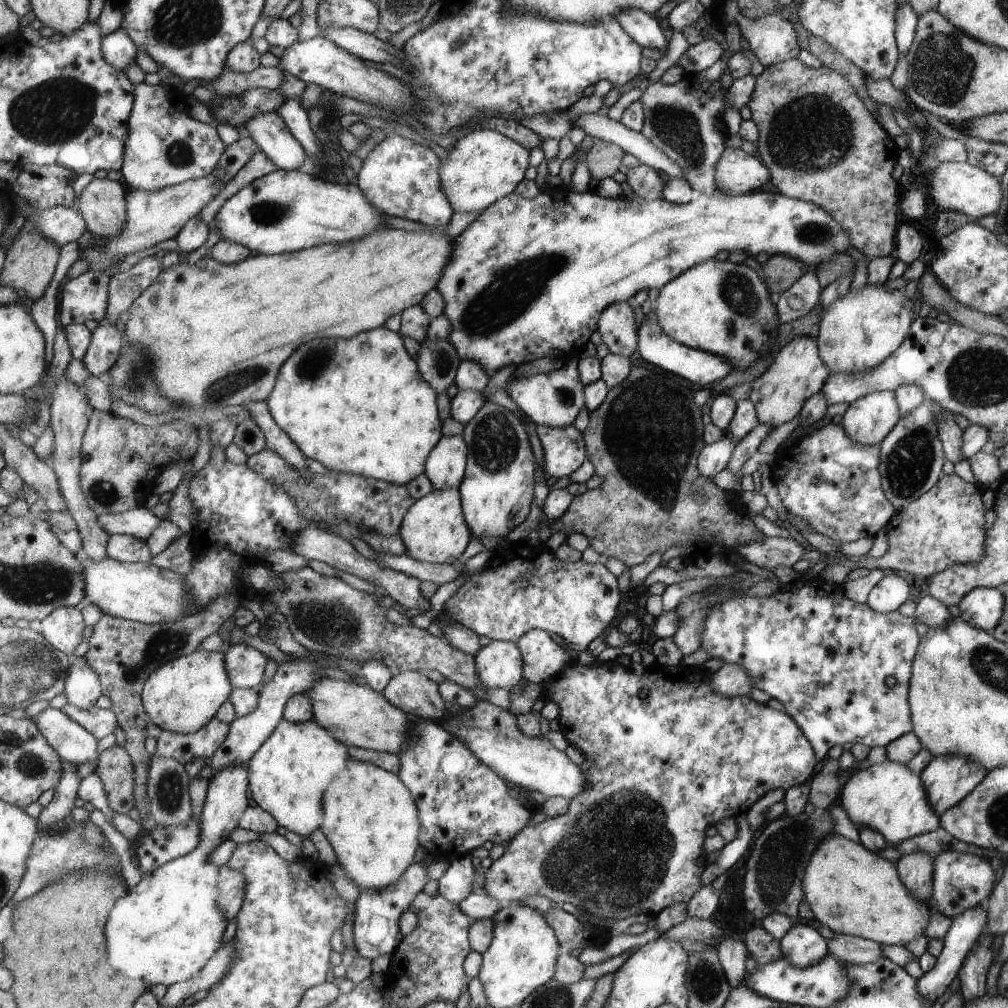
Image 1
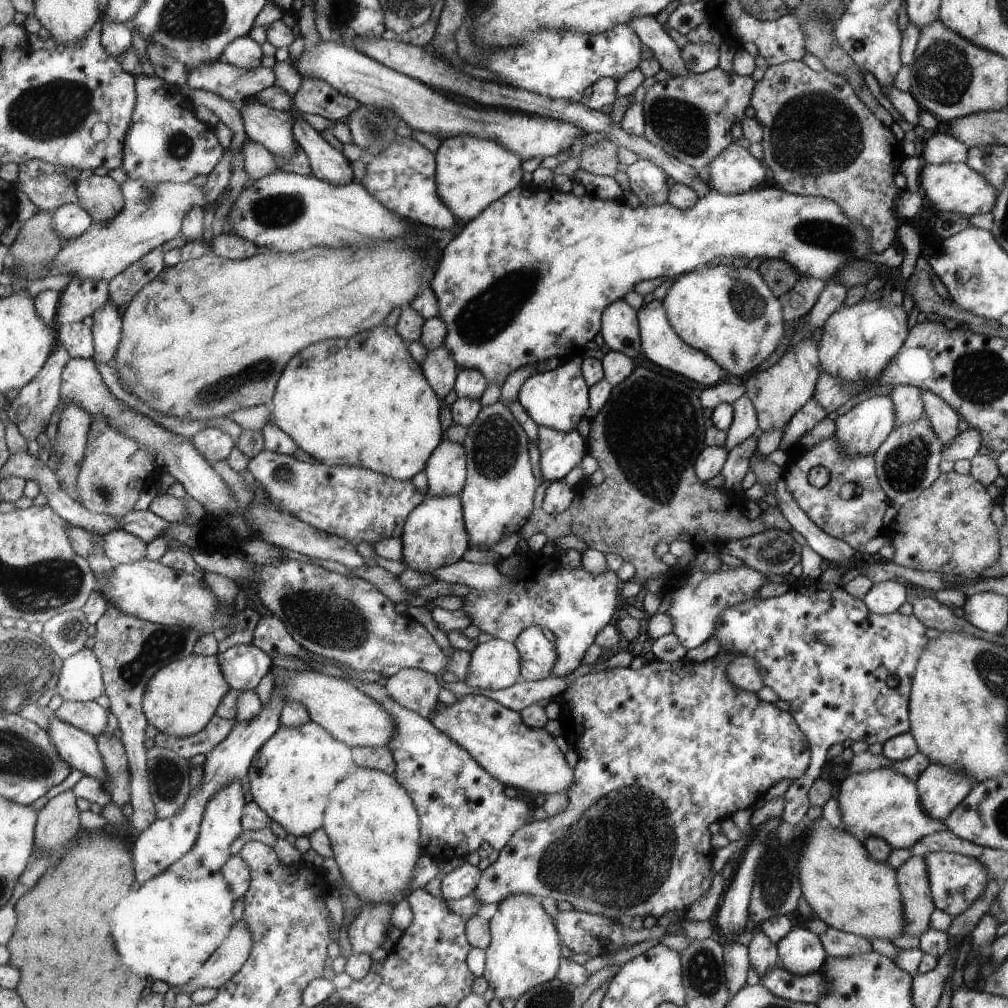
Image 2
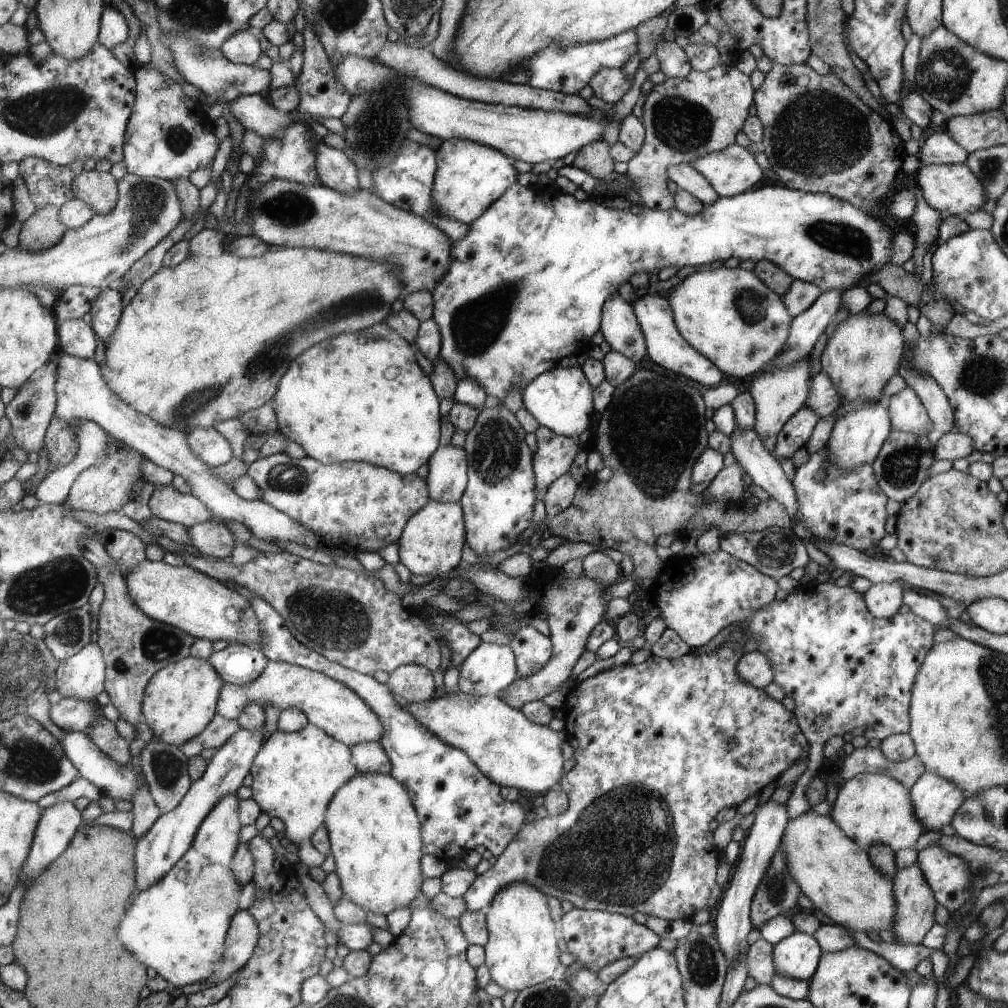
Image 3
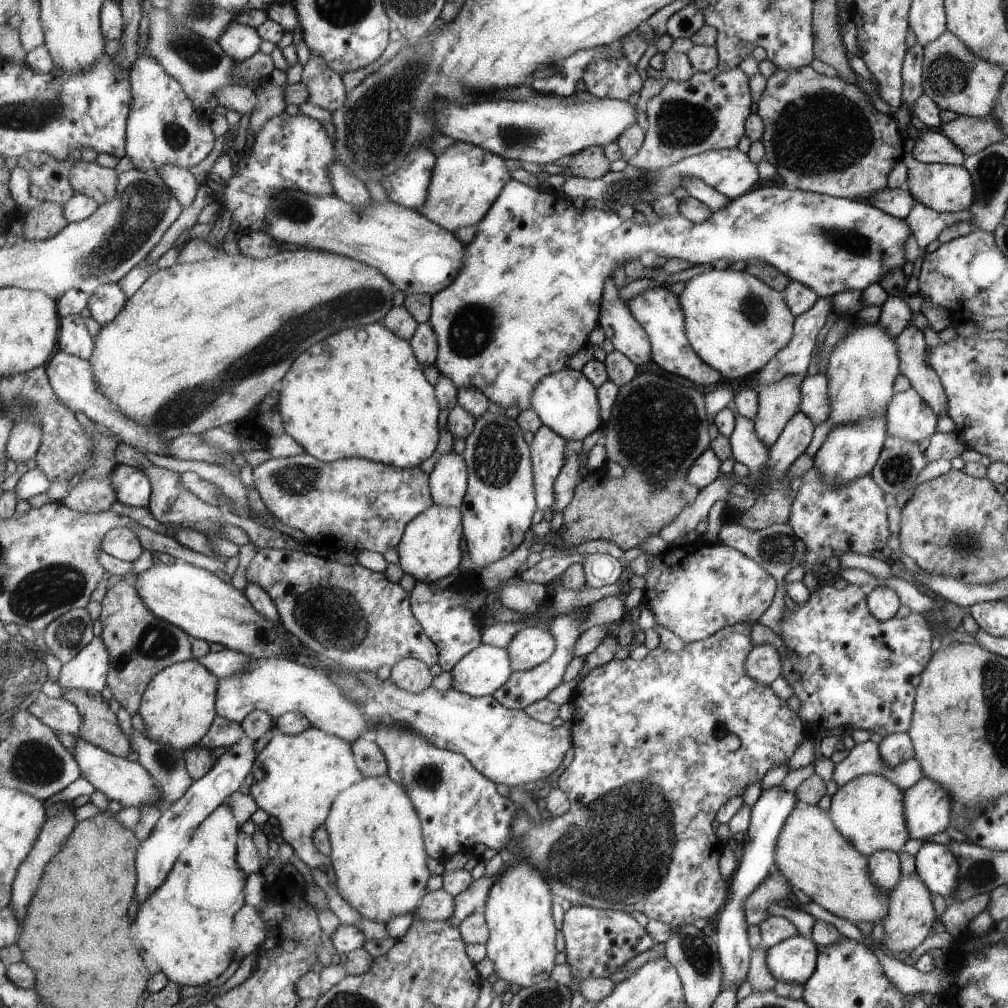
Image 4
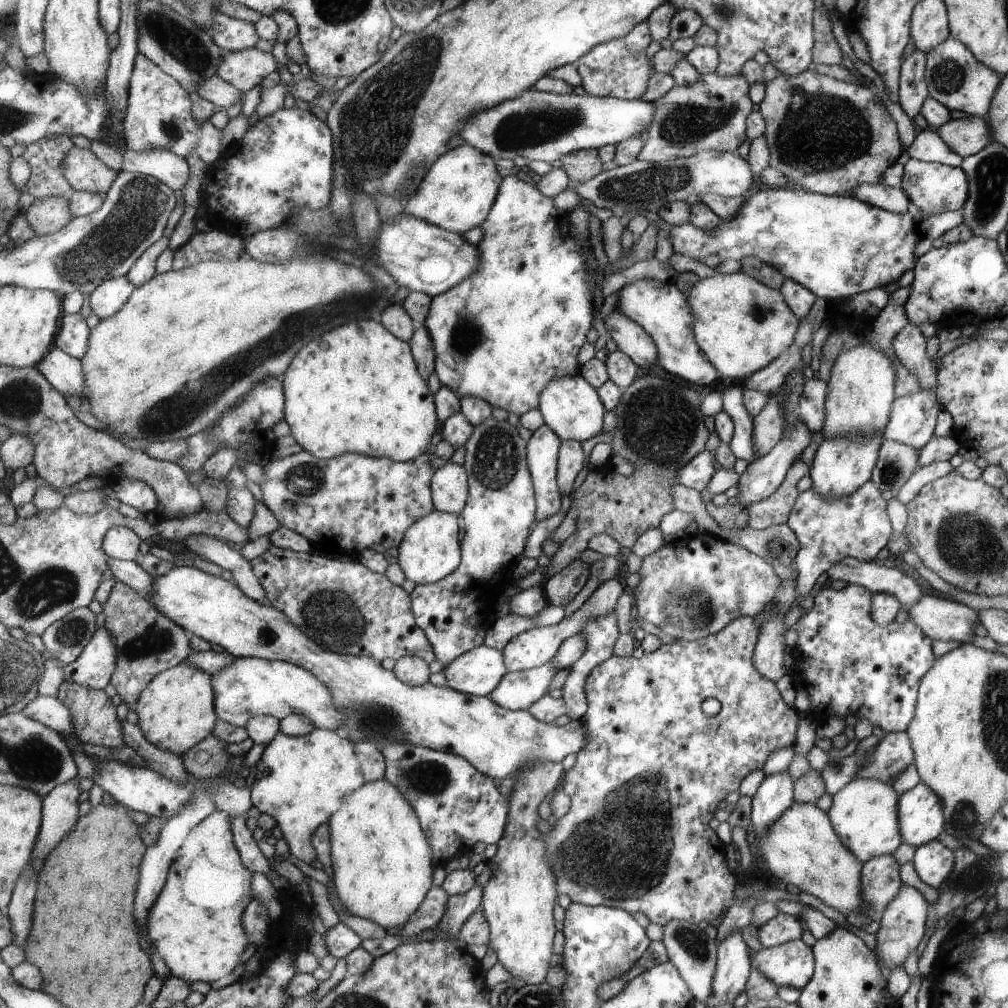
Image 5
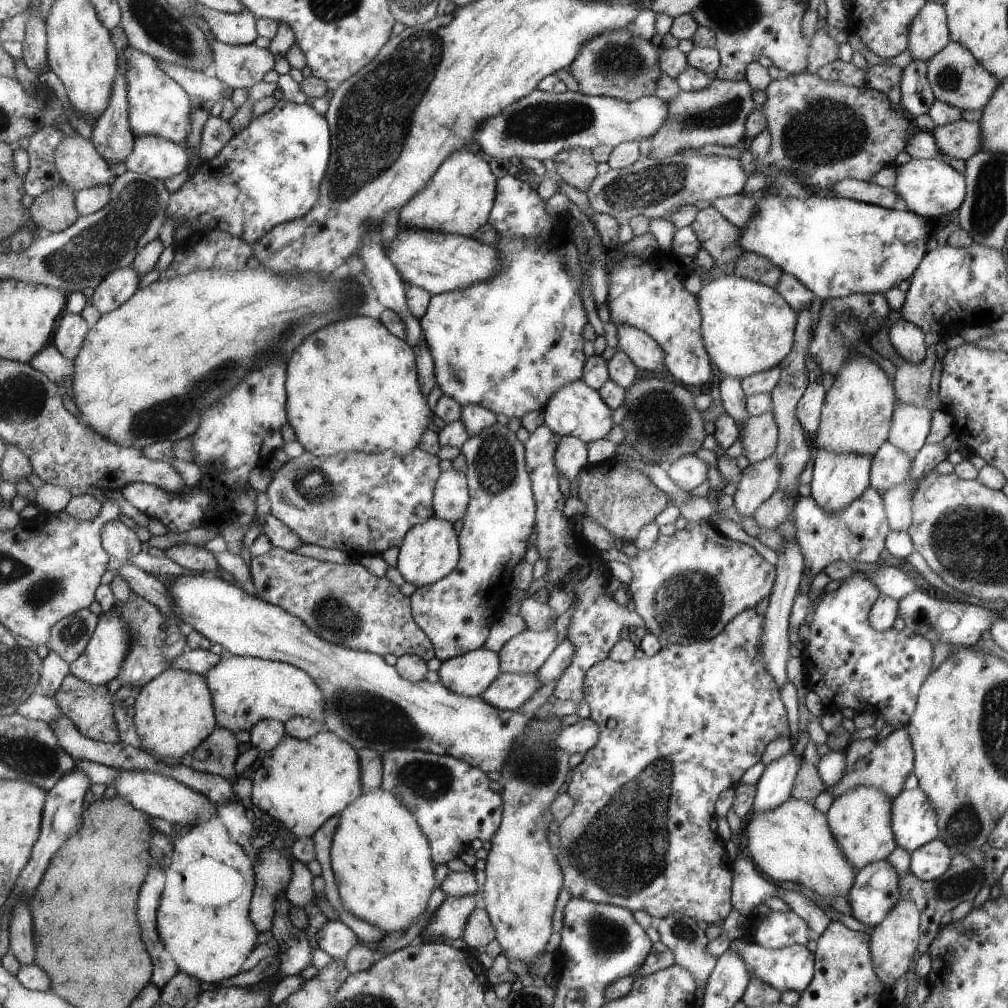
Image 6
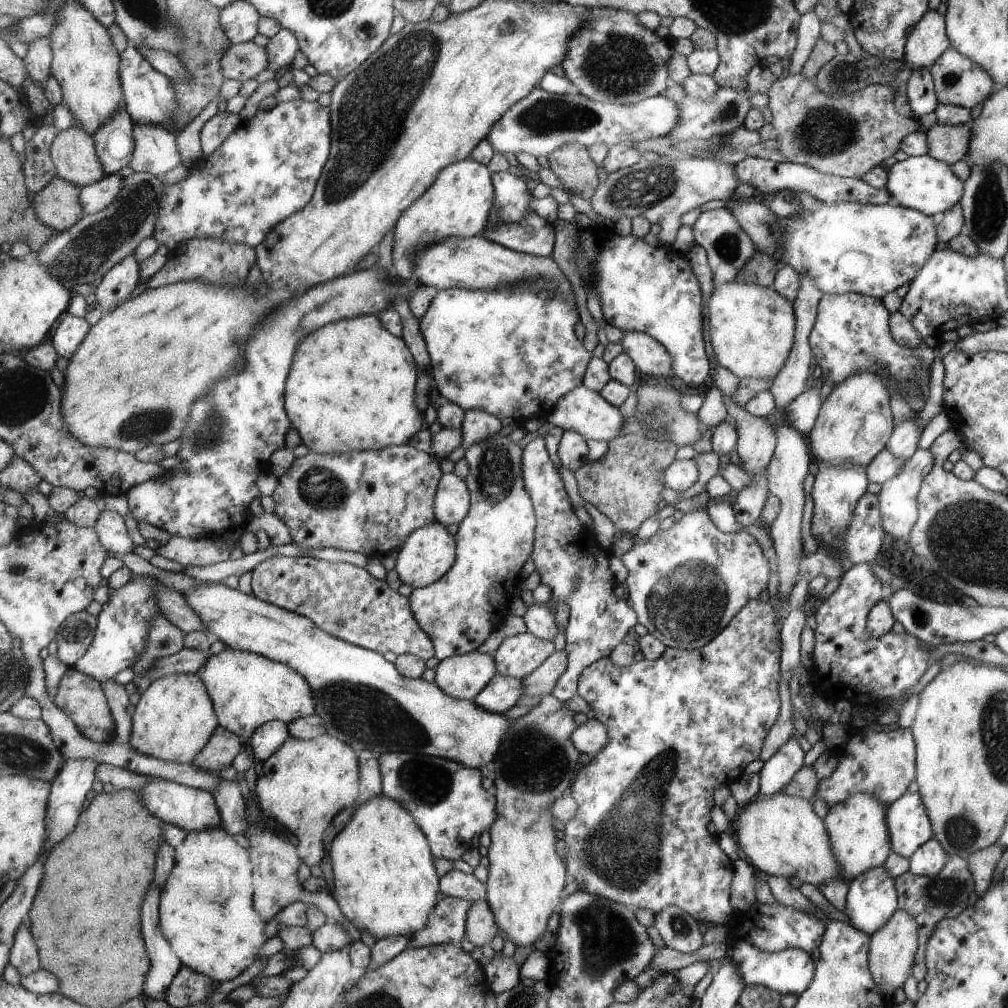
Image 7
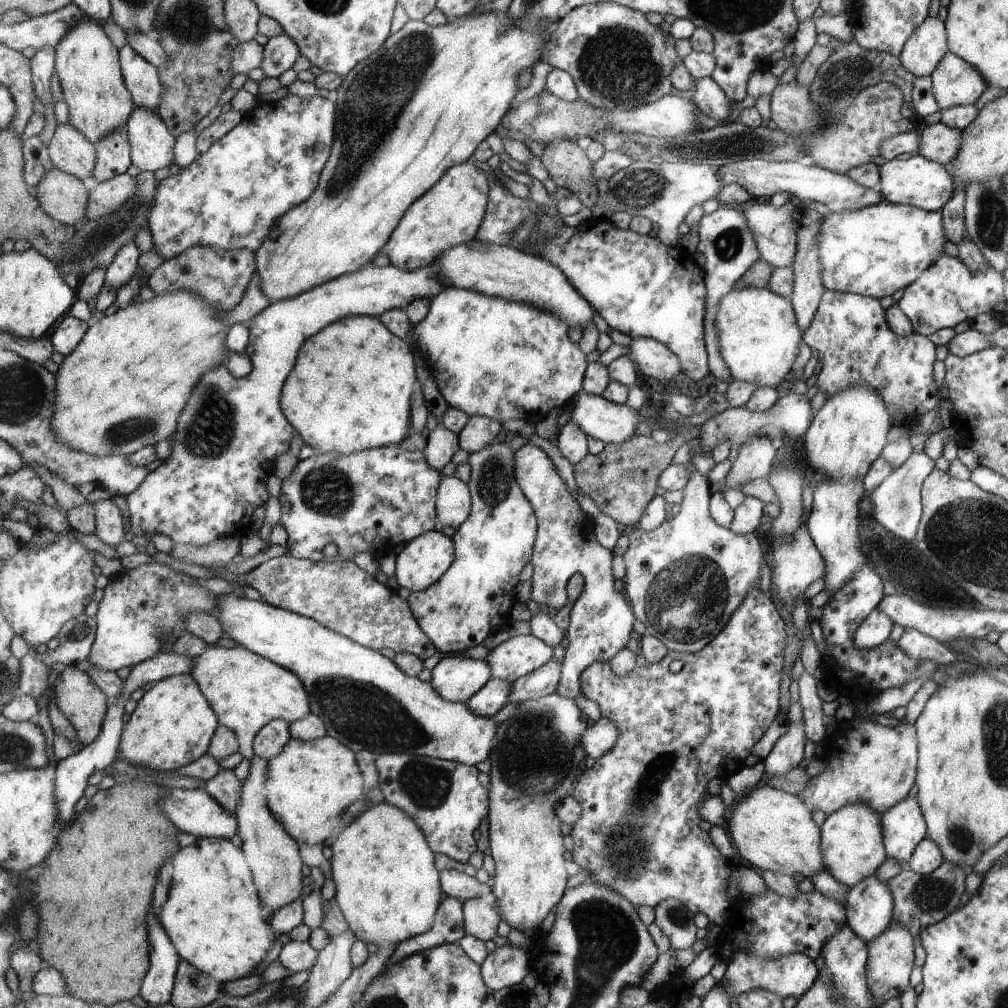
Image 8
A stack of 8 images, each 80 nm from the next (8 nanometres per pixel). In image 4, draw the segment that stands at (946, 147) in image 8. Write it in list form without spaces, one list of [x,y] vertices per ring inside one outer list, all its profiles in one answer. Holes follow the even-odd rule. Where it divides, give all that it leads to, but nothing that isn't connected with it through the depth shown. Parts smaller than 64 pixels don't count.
[[[989,113],[982,117],[959,115],[942,123],[939,130],[964,154],[975,154],[983,147],[1005,140],[1004,132],[997,126],[996,119]]]

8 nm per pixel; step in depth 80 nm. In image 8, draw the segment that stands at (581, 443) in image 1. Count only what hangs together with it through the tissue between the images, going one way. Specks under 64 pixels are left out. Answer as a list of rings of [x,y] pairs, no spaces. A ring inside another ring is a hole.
[[[529,442],[517,443],[516,477],[536,510],[538,537],[532,554],[533,575],[531,598],[543,609],[554,613],[569,602],[567,584],[571,576],[581,574],[585,588],[574,602],[565,644],[562,677],[558,686],[561,696],[575,699],[582,692],[581,675],[593,663],[608,662],[629,640],[632,608],[615,592],[611,576],[611,551],[595,542],[592,519],[583,513],[577,498],[569,492],[549,454]]]

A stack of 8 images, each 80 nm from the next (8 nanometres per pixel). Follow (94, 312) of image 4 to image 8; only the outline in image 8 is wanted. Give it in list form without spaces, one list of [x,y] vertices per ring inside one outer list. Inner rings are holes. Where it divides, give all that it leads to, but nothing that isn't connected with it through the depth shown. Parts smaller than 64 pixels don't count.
[[[135,241],[128,242],[108,266],[103,287],[119,290],[126,282],[129,282],[129,279],[136,275],[141,254]]]

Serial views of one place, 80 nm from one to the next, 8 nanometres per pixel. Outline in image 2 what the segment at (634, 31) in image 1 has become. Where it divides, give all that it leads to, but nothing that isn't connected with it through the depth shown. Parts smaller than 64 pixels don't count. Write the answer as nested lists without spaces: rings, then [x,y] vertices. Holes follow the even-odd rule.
[[[638,17],[627,25],[635,31],[643,48],[646,47],[652,51],[652,57],[657,60],[661,69],[671,76],[686,74],[687,70],[681,58],[680,49],[655,21],[655,17]]]

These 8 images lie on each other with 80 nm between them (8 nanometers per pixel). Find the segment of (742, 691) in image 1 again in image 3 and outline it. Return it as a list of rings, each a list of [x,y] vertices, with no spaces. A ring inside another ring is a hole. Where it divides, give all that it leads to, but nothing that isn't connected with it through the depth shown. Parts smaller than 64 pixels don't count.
[[[747,649],[736,664],[741,680],[753,687],[763,688],[772,682],[772,668],[769,659],[757,649]]]

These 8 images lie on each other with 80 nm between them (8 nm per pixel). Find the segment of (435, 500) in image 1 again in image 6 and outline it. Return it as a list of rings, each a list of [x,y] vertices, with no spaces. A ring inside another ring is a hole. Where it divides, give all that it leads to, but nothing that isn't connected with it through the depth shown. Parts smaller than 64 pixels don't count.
[[[433,515],[423,524],[413,527],[400,548],[398,567],[405,580],[415,587],[435,584],[453,572],[461,560],[460,538],[454,522]]]

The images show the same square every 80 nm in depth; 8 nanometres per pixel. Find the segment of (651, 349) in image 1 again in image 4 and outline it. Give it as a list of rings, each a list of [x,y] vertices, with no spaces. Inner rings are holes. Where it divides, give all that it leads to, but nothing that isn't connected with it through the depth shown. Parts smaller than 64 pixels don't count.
[[[661,284],[639,291],[626,304],[629,312],[644,327],[644,331],[648,332],[649,340],[652,342],[653,362],[657,366],[666,372],[671,372],[671,374],[683,376],[699,386],[711,386],[721,378],[720,372],[701,360],[685,336],[684,314],[678,303],[678,296],[671,293],[667,285]]]

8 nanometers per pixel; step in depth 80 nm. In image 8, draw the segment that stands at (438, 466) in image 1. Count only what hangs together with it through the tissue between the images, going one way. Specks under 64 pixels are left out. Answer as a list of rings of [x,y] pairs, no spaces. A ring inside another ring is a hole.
[[[455,474],[443,476],[436,509],[439,522],[457,531],[472,514],[470,486]]]

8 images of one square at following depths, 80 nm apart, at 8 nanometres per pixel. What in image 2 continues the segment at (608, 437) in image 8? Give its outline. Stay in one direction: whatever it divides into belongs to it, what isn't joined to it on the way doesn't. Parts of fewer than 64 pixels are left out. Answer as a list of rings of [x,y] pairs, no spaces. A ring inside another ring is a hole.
[[[580,354],[562,363],[553,370],[531,375],[522,384],[517,400],[527,409],[540,427],[549,427],[558,431],[576,431],[592,406],[591,387],[585,378]]]

